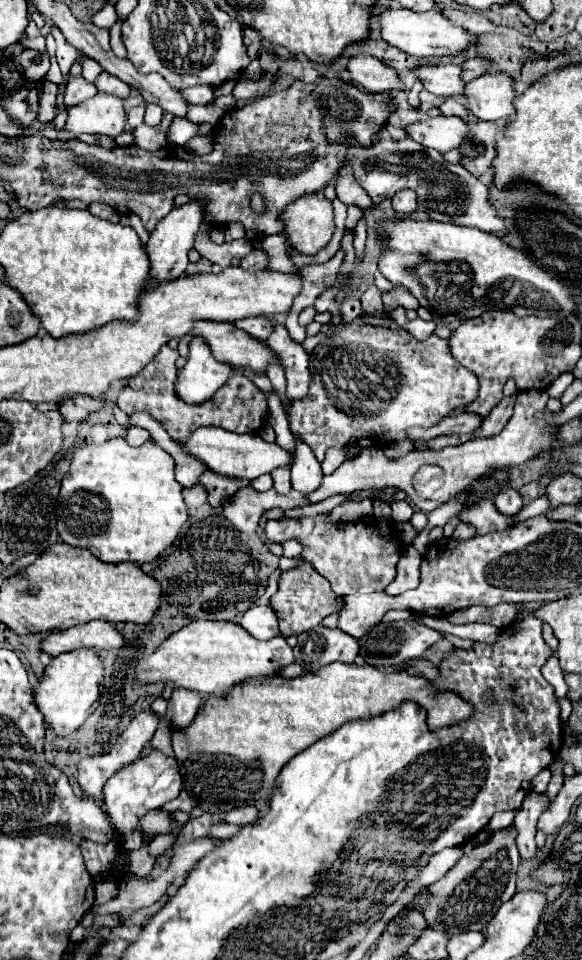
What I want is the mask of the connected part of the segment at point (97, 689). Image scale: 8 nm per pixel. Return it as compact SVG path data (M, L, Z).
M78 648L52 658L44 676L40 678L34 698L46 722L54 728L54 732L58 736L68 736L74 730L78 730L84 724L84 720L96 710L102 686L104 686L104 664L100 654L92 648Z

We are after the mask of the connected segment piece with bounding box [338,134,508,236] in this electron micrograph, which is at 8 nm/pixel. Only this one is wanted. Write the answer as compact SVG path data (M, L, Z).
M342 134L338 144L348 146L346 164L352 168L356 182L368 192L374 202L384 198L392 198L402 188L414 190L418 196L418 206L434 220L450 220L460 226L474 226L486 232L494 232L506 236L506 224L490 206L488 188L470 172L464 172L458 164L448 164L440 152L432 148L424 148L418 142L404 138L374 138L370 148L362 148L354 142L352 134Z

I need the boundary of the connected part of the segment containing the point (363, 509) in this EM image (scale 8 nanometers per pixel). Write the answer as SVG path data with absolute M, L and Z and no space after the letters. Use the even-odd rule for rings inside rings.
M366 498L362 501L350 501L338 505L328 514L328 517L336 522L356 522L360 517L368 514L373 514L373 506L372 501Z

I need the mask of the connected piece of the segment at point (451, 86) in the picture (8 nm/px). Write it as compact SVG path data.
M422 64L412 70L412 74L424 84L424 90L442 96L462 96L464 82L460 76L460 66L454 64Z

